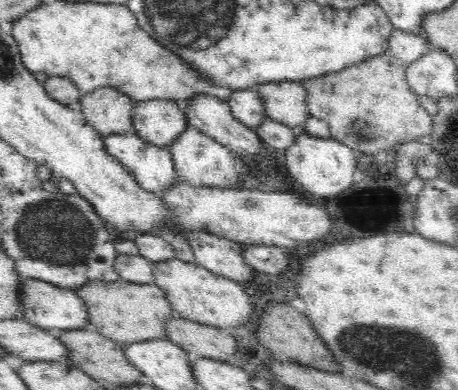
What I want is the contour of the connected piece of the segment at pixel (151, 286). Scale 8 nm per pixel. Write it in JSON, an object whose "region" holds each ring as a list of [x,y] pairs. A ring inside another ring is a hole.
{"region":[[[91,280],[91,282],[83,284],[83,286],[79,286],[79,289],[74,292],[77,293],[83,301],[85,301],[89,323],[96,326],[97,332],[122,344],[133,344],[135,342],[164,338],[167,320],[174,316],[173,311],[171,311],[171,303],[167,301],[165,292],[159,289],[159,286],[155,285],[155,283],[139,284],[123,280],[117,282]]]}

